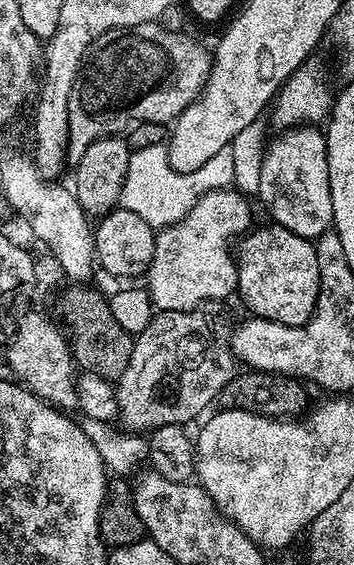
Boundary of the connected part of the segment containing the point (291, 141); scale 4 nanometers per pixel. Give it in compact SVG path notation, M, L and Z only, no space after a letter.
M299 125L293 129L284 129L278 138L266 149L262 157L262 166L258 169L258 197L262 205L271 213L273 224L288 227L301 237L317 239L322 233L331 232L334 216L332 215L332 191L328 187L328 151L326 135L321 128Z

